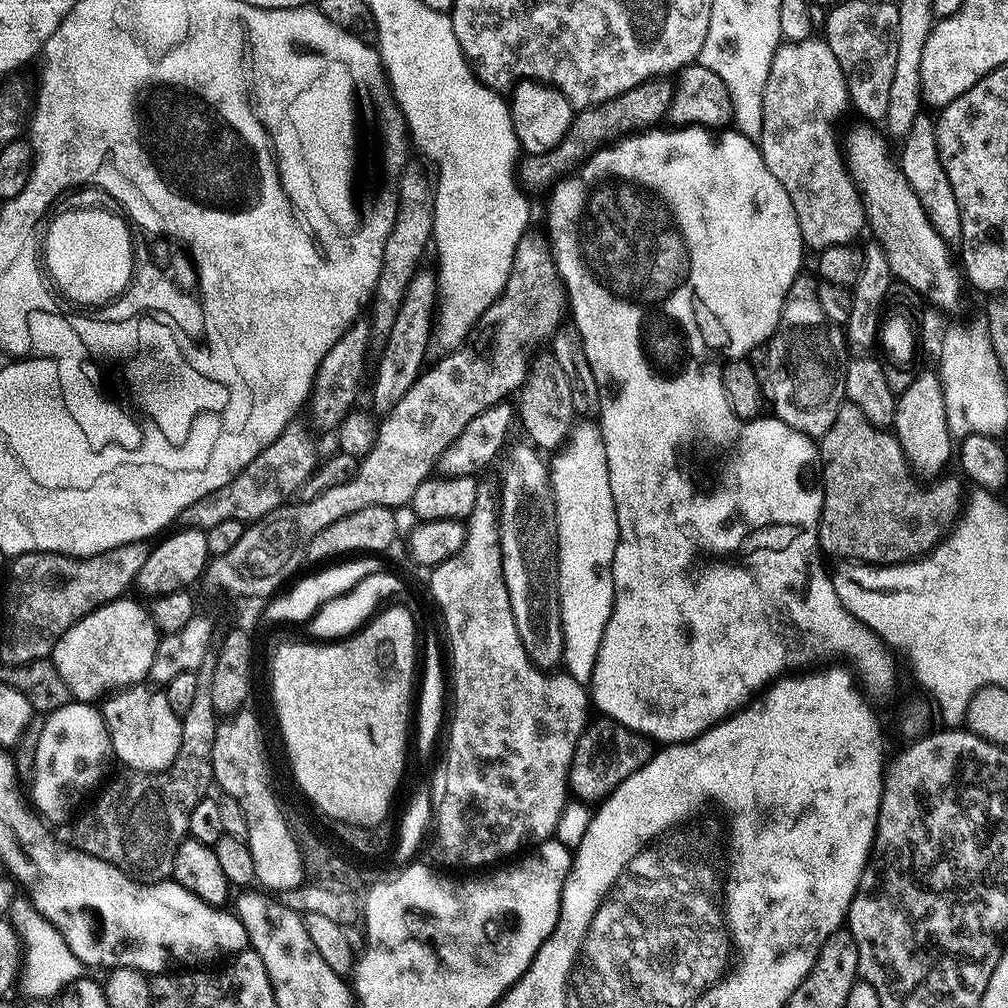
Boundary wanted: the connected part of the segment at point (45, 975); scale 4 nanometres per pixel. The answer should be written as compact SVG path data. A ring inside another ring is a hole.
M18 898L12 903L10 923L20 936L22 945L22 971L18 977L19 987L24 987L28 998L52 998L59 994L67 984L73 984L85 975L86 966L66 946L66 938L60 931L33 906L28 898Z

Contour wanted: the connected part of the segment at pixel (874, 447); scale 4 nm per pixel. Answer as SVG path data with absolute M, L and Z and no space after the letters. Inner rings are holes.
M847 402L841 404L838 418L834 418L834 426L830 426L830 430L826 430L826 434L818 440L818 480L824 490L819 531L821 553L828 555L829 552L830 555L841 556L844 560L856 560L860 556L864 563L861 565L883 566L919 560L926 550L935 548L946 532L944 504L938 497L932 496L929 500L922 501L919 508L916 505L916 496L922 495L924 488L915 478L917 479L895 435L879 428L877 424L872 424L870 418L866 418L866 414L858 410L858 406ZM852 524L872 524L872 528L865 530L860 548L852 541L856 536Z

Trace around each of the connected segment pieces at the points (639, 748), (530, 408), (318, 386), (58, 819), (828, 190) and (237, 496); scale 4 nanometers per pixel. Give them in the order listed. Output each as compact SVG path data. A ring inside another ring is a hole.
M607 718L597 719L585 727L584 733L580 735L580 741L576 747L576 753L572 759L572 769L568 772L568 783L571 791L577 797L603 798L630 774L634 774L648 760L650 755L649 741L643 736L629 732L626 728L614 727L611 720ZM613 731L613 732L612 732Z
M550 354L542 360L537 359L524 380L524 387L519 393L520 408L518 404L518 420L524 423L524 432L529 441L537 449L554 448L560 450L564 447L572 429L577 423L578 415L574 410L573 399L570 394L569 381L558 362Z
M357 319L355 324L344 331L342 338L338 338L338 342L330 346L330 350L322 358L310 393L310 408L312 404L312 418L317 424L315 424L317 429L318 427L335 429L338 418L343 417L355 405L352 403L355 402L356 395L364 384L364 375L367 372L369 375L370 372L368 347L372 344L372 336L374 337L373 325L367 319Z
M70 702L58 710L43 717L44 725L40 728L40 737L36 740L36 757L32 760L32 804L31 807L45 821L53 825L60 824L72 812L72 807L91 790L101 783L100 775L104 772L104 763L110 760L108 728L104 725L103 715L92 709L88 702Z
M824 38L803 40L797 44L781 43L770 62L764 101L768 103L768 112L762 112L762 134L758 138L760 153L764 156L766 166L770 166L770 174L774 174L778 182L782 182L786 194L790 194L794 202L805 245L809 249L816 248L815 250L839 244L851 245L852 239L859 234L860 227L865 227L866 217L864 204L860 201L860 192L842 159L838 136L828 136L828 128L824 128L824 124L828 124L828 120L824 120L824 112L832 116L832 112L847 113L850 108L847 82L839 68L838 59ZM784 124L796 124L796 132L792 132L792 148L788 148Z
M301 422L288 424L250 466L246 466L226 486L214 490L214 494L206 494L206 498L198 498L194 506L184 511L182 520L189 528L210 529L221 522L238 519L243 522L260 520L270 514L275 508L291 501L297 495L300 487L316 471L316 440L312 437L313 429Z

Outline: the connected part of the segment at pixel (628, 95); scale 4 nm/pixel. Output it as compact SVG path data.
M657 78L642 82L601 104L579 109L573 115L572 124L568 128L568 135L564 137L564 141L539 157L541 174L559 178L575 169L596 149L605 147L629 134L655 129L659 125L656 123L667 117L672 106L673 93L674 84L671 79Z

